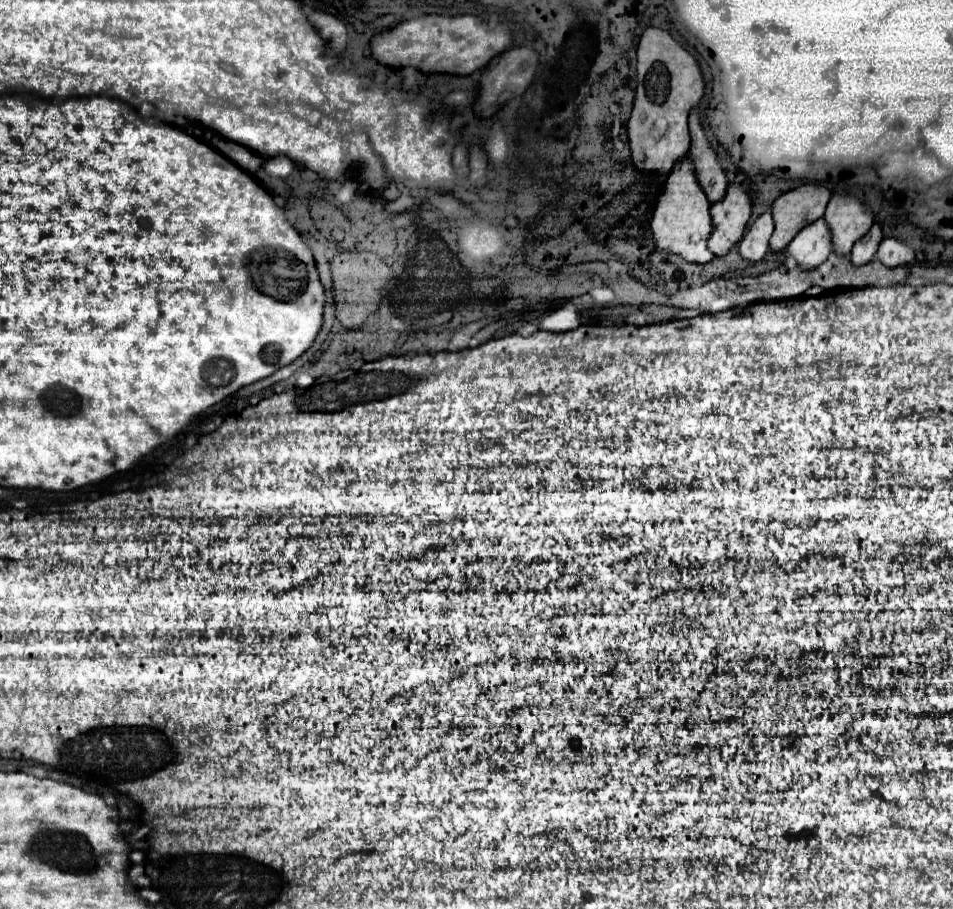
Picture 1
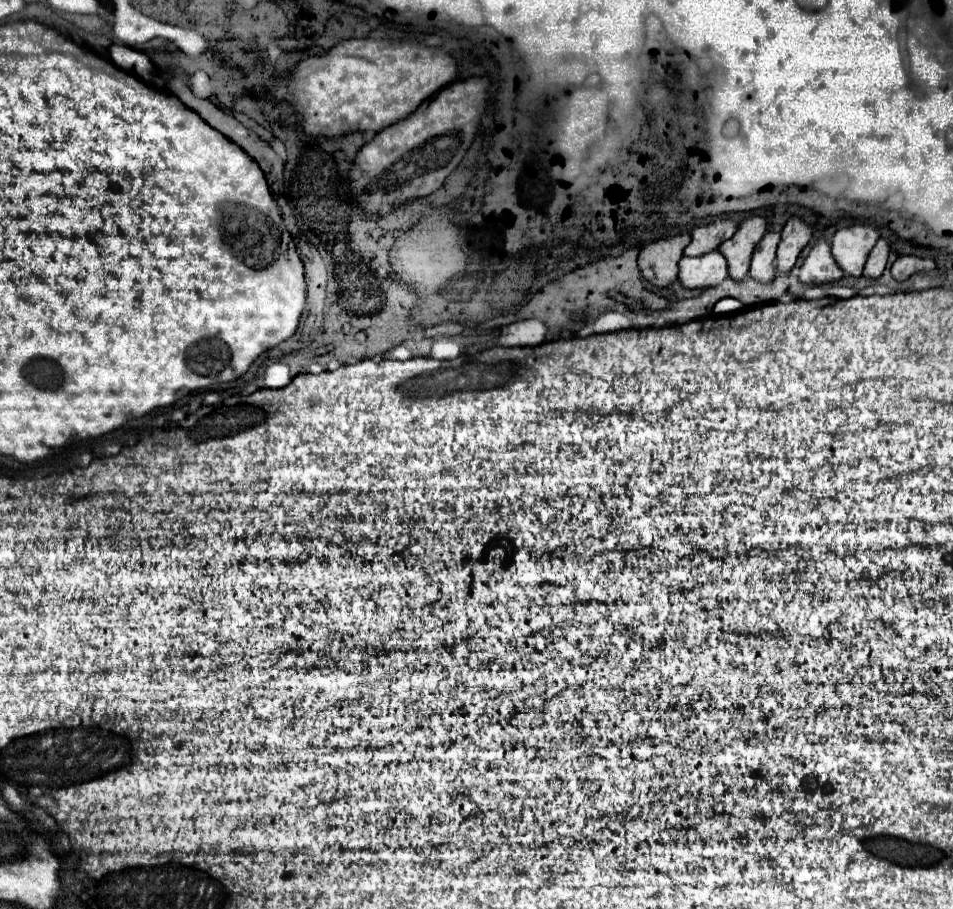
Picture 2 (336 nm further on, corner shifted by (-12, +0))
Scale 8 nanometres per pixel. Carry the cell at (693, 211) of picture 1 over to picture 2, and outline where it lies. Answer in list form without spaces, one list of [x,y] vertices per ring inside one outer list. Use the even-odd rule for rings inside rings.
[[[714,250],[706,256],[688,258],[684,256],[680,260],[680,272],[678,278],[686,288],[704,288],[704,286],[716,286],[720,280],[728,276],[728,266],[724,256]]]

